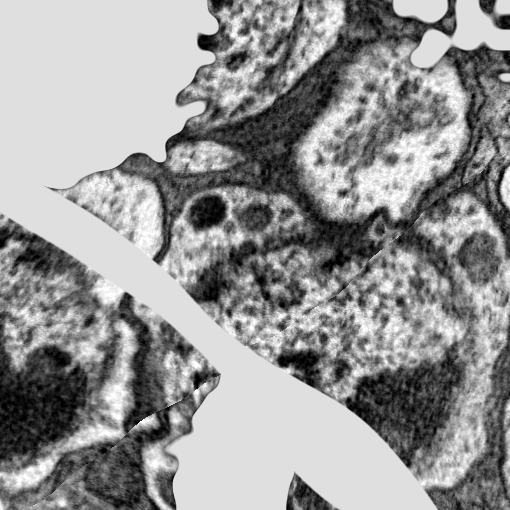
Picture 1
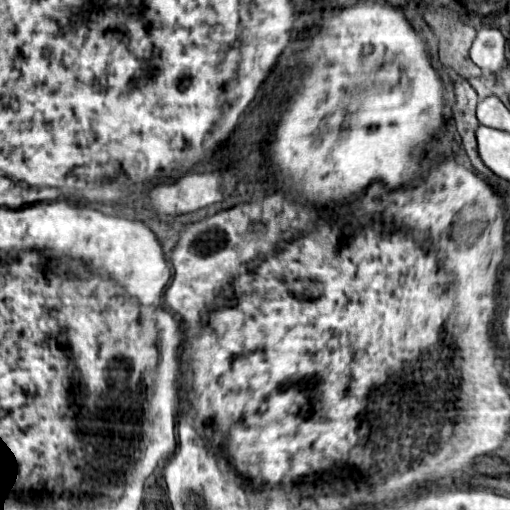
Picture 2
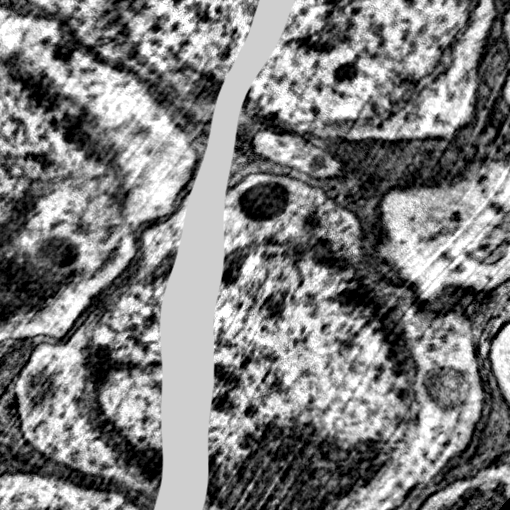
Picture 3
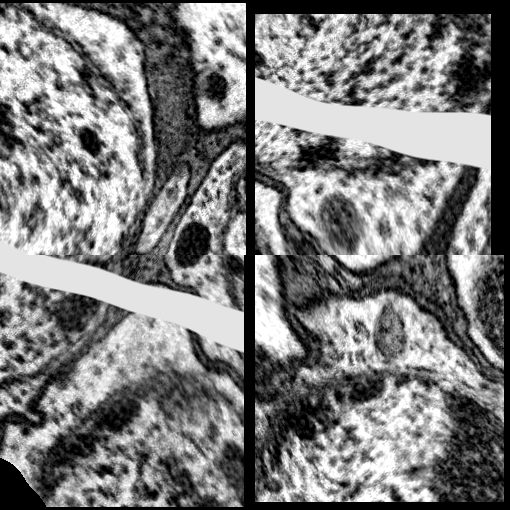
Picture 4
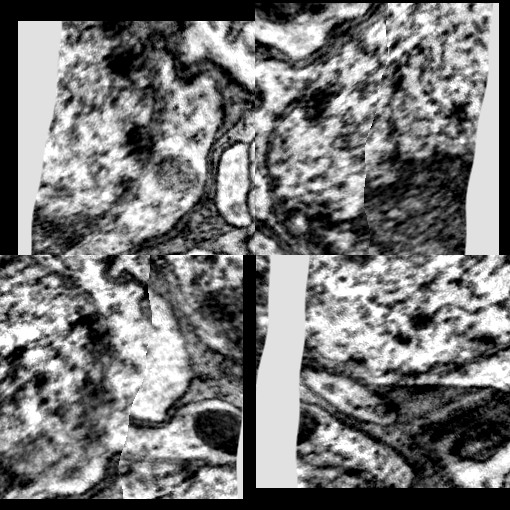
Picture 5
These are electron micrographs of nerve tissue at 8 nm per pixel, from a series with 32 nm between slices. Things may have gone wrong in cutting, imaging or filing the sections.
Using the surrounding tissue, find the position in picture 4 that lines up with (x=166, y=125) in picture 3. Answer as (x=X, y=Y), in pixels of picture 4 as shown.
(x=103, y=343)

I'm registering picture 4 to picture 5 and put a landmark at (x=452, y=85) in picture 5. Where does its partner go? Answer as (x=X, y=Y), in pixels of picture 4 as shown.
(x=361, y=21)

